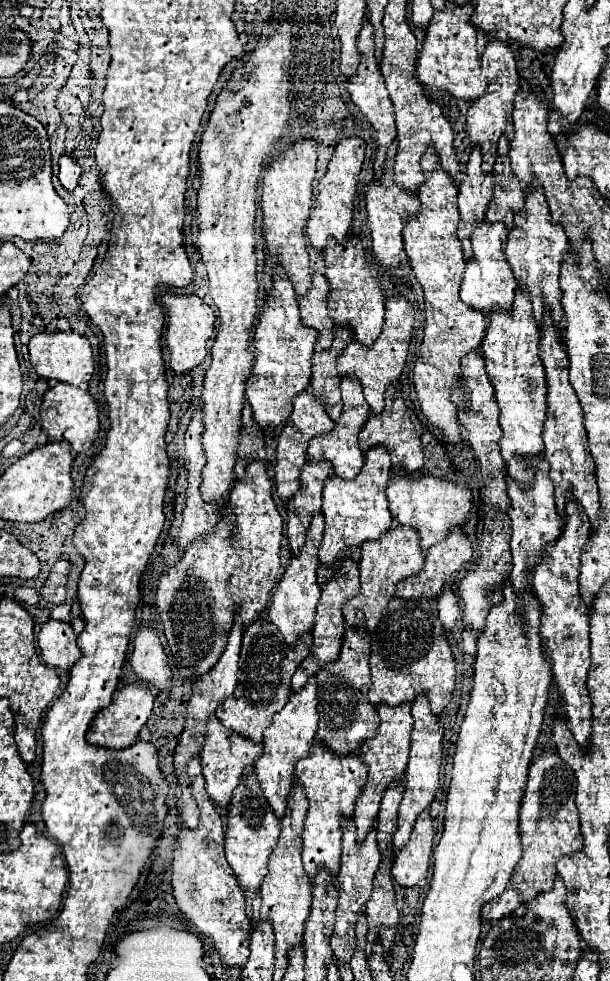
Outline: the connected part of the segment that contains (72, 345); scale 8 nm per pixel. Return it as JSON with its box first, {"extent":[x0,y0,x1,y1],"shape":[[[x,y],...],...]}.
{"extent":[30,333,94,385],"shape":[[[38,333],[30,339],[30,363],[36,369],[36,373],[44,379],[56,379],[70,385],[82,385],[92,379],[94,371],[94,359],[92,359],[92,347],[90,341],[76,333]]]}

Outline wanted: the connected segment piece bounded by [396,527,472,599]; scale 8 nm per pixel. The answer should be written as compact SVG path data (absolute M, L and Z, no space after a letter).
M454 527L446 539L442 539L440 543L436 543L434 547L430 547L426 551L426 559L424 559L424 567L412 575L412 577L406 577L402 579L398 585L396 585L396 597L402 597L402 599L412 599L412 597L420 597L420 595L426 595L426 597L438 597L446 585L446 579L450 579L454 573L458 571L464 571L468 565L470 565L470 559L472 559L472 547L470 547L470 539L464 535L464 531L460 527Z

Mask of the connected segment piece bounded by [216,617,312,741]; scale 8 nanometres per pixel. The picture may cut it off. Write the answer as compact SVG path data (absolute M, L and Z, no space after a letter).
M258 617L254 623L248 625L242 637L242 651L240 651L240 669L238 669L238 687L232 697L222 701L216 709L216 717L228 729L242 733L248 739L262 741L262 731L272 721L272 715L278 713L286 699L290 697L290 677L294 675L296 667L302 659L310 653L312 635L304 633L298 637L294 647L288 647L276 629L276 625L264 617Z

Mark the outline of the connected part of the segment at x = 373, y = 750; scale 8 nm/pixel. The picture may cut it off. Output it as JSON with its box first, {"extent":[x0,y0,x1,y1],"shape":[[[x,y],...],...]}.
{"extent":[354,703,414,841],"shape":[[[386,703],[378,705],[378,715],[380,715],[380,725],[374,737],[366,739],[360,747],[360,757],[364,759],[364,763],[368,765],[368,781],[356,801],[354,807],[354,823],[358,829],[358,839],[362,841],[366,837],[366,833],[370,831],[372,823],[376,821],[378,815],[378,807],[382,801],[382,795],[386,791],[386,787],[406,771],[406,761],[408,761],[408,751],[410,751],[410,733],[412,733],[412,725],[414,719],[410,715],[410,703],[400,703],[396,707],[390,707]]]}

